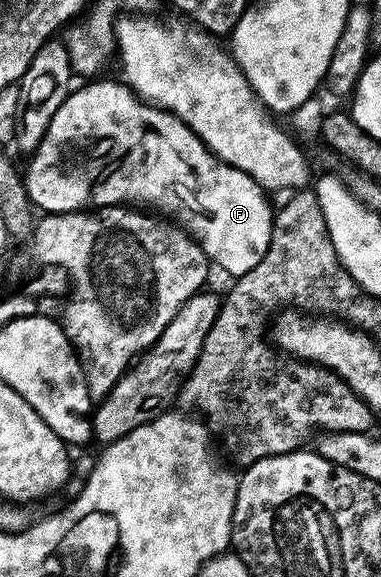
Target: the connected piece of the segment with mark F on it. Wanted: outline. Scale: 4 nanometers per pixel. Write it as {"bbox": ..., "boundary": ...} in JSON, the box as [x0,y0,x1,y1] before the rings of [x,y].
{"bbox":[23,81,275,277],"boundary":[[[97,81],[86,82],[89,84],[86,87],[79,88],[78,91],[77,88],[70,90],[68,97],[65,98],[63,105],[59,109],[59,113],[55,113],[55,117],[51,117],[51,125],[47,129],[43,141],[37,146],[36,151],[28,156],[29,168],[24,168],[23,178],[25,180],[25,188],[29,194],[29,200],[33,202],[34,208],[40,209],[45,213],[61,215],[64,211],[83,211],[86,209],[100,209],[102,207],[116,207],[118,205],[140,205],[142,208],[152,209],[154,212],[172,220],[176,226],[188,233],[201,246],[203,253],[209,258],[210,264],[217,266],[218,263],[230,277],[245,275],[251,269],[255,269],[255,265],[259,265],[259,261],[263,261],[263,255],[267,253],[267,247],[271,245],[275,211],[271,206],[270,196],[250,175],[235,169],[231,165],[227,165],[219,156],[213,154],[209,150],[209,146],[182,119],[175,117],[170,111],[165,111],[162,107],[154,107],[152,103],[146,103],[140,95],[130,91],[124,82],[93,82]]]}

